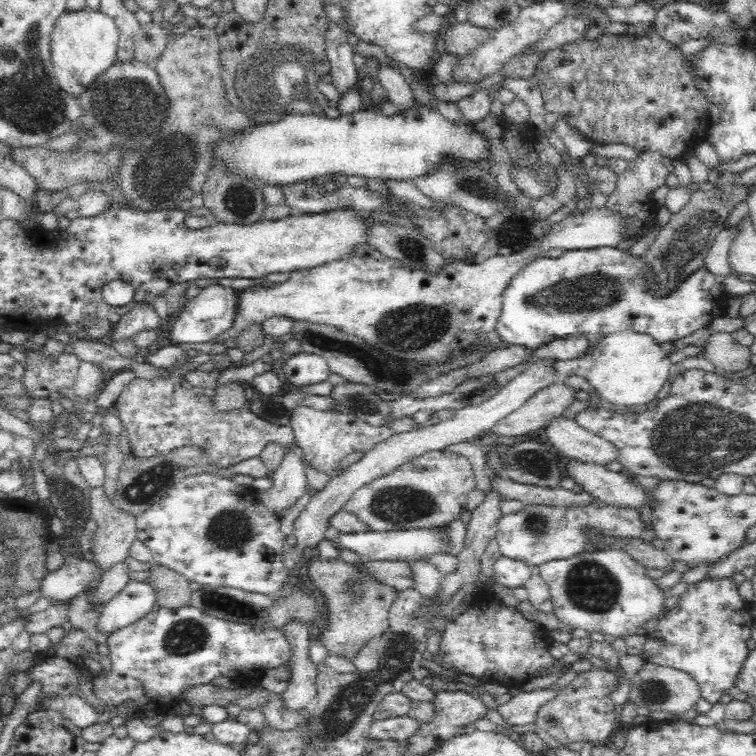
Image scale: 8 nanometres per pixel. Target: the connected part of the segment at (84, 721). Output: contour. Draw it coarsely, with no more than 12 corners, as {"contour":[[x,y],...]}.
{"contour":[[78,695],[41,701],[80,728],[96,724],[98,710]]}

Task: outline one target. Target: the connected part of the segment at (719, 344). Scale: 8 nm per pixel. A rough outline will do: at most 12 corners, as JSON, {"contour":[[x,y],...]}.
{"contour":[[713,332],[703,353],[726,373],[750,368],[753,355],[730,333]]}

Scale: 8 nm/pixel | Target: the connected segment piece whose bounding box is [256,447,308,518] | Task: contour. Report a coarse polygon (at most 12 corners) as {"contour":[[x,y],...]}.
{"contour":[[285,448],[273,472],[275,485],[262,504],[280,511],[305,493],[305,466],[294,449]]}

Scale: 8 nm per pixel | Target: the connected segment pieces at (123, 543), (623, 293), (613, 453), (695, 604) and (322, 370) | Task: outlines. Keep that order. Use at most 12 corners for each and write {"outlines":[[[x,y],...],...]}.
{"outlines":[[[91,488],[91,550],[104,573],[130,555],[136,517]],[[617,246],[536,258],[504,289],[503,346],[664,344],[726,314],[708,269],[654,291]],[[560,416],[546,424],[564,459],[618,462],[616,445]],[[731,577],[689,584],[648,630],[645,661],[690,674],[713,705],[755,619]],[[304,351],[279,361],[276,370],[295,386],[331,374],[324,357]]]}

